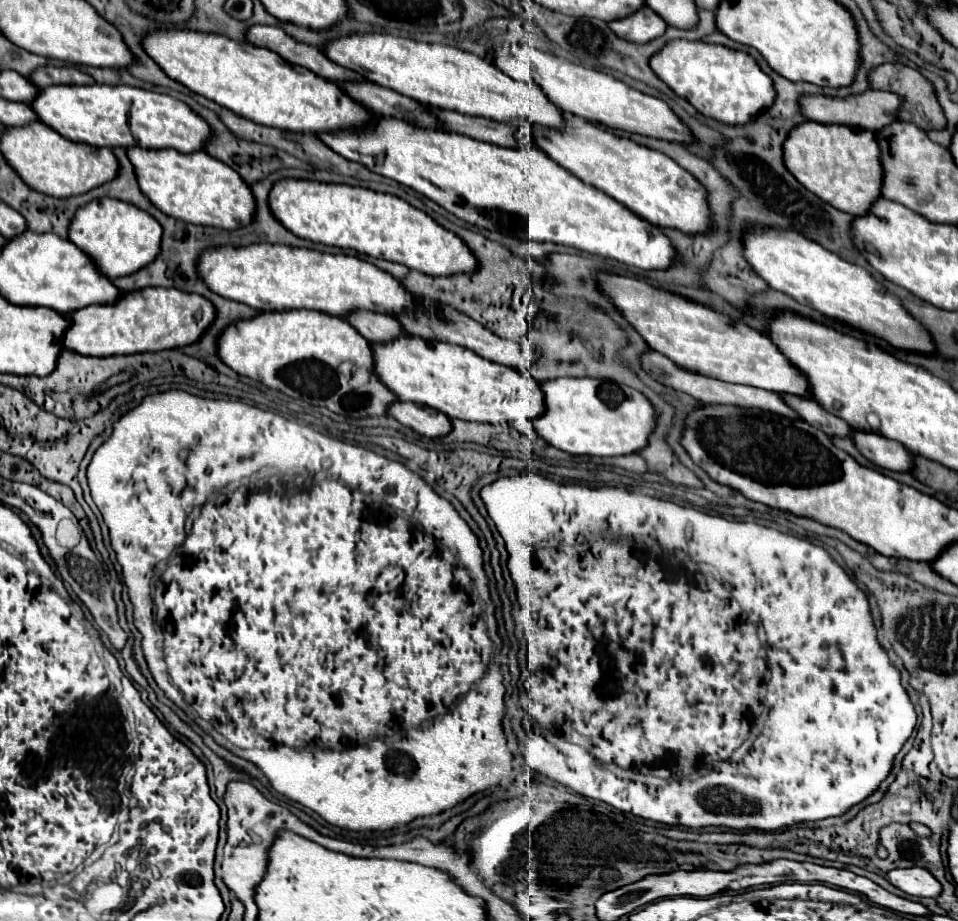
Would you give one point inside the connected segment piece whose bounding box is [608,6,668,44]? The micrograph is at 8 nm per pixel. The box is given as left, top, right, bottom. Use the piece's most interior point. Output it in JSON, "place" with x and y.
{"place":[644,25]}

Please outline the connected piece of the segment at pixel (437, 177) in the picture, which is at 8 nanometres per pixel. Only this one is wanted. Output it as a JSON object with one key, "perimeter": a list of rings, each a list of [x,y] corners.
{"perimeter":[[[380,118],[380,128],[376,128],[376,132],[356,132],[356,136],[348,136],[348,132],[340,132],[340,136],[336,136],[336,132],[326,132],[318,138],[322,138],[340,156],[360,162],[368,170],[428,196],[448,212],[478,228],[496,230],[508,236],[520,236],[520,240],[572,246],[588,254],[636,266],[640,270],[668,270],[680,258],[670,238],[662,234],[658,226],[642,220],[626,206],[596,190],[594,186],[584,184],[580,178],[570,174],[538,148],[502,148],[456,132],[432,132],[426,128],[422,130],[412,124],[404,124],[404,120],[392,118]]]}

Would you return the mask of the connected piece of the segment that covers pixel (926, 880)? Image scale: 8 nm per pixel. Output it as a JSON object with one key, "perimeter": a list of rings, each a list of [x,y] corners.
{"perimeter":[[[924,868],[890,870],[886,874],[886,880],[910,896],[936,898],[940,894],[940,882],[930,872],[924,872]]]}

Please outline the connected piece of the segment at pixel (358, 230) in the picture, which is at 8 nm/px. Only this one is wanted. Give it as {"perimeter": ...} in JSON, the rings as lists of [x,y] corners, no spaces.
{"perimeter":[[[280,180],[270,192],[270,208],[290,232],[318,244],[354,248],[356,252],[398,262],[430,276],[452,276],[478,270],[476,256],[460,236],[392,194],[348,184]]]}

